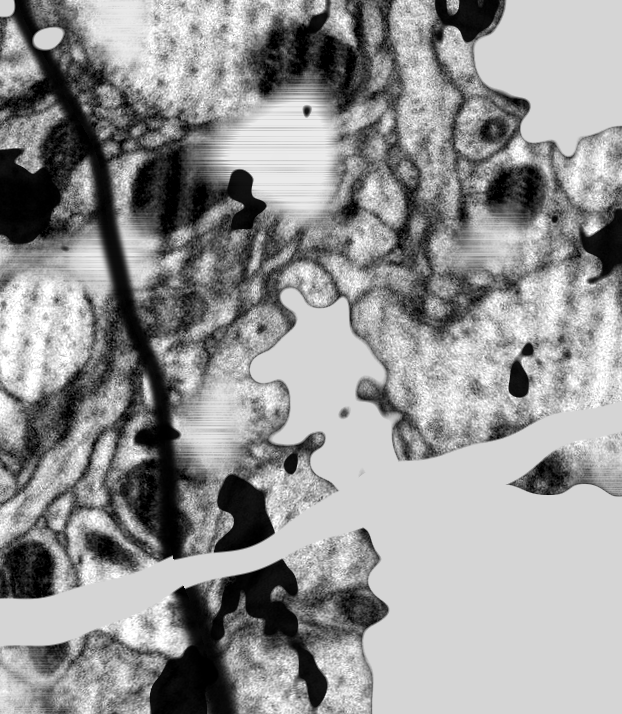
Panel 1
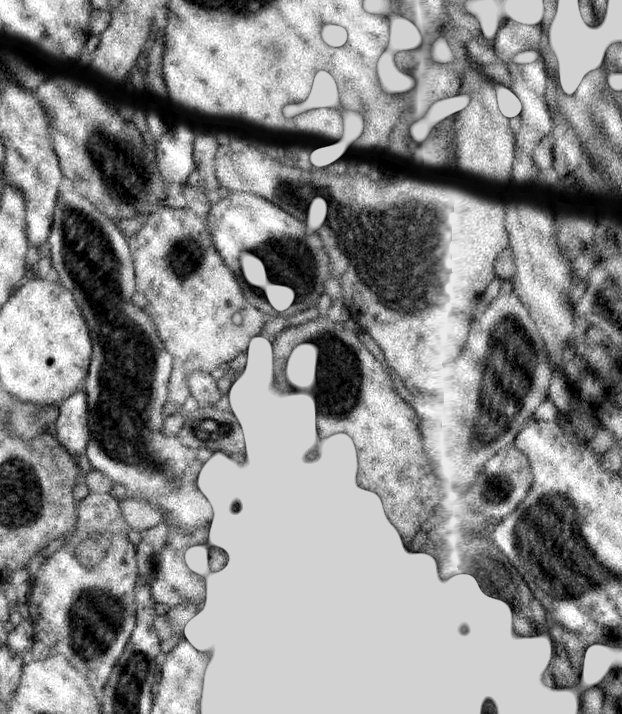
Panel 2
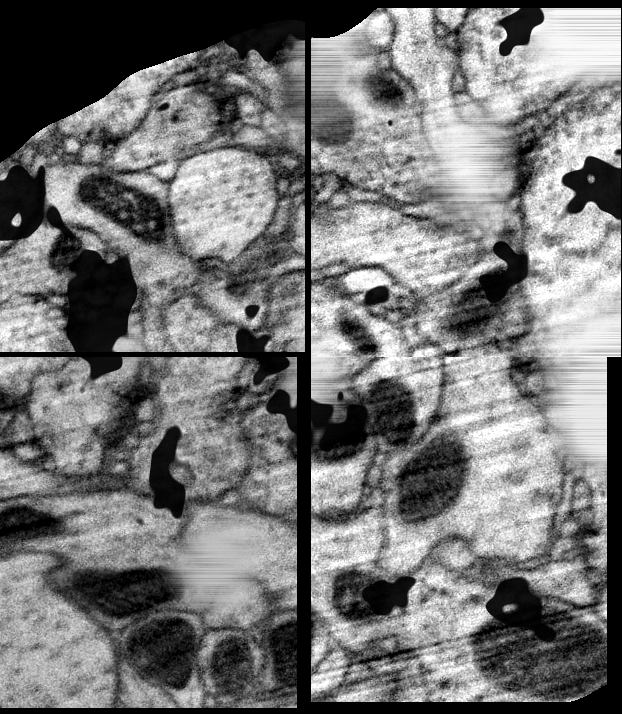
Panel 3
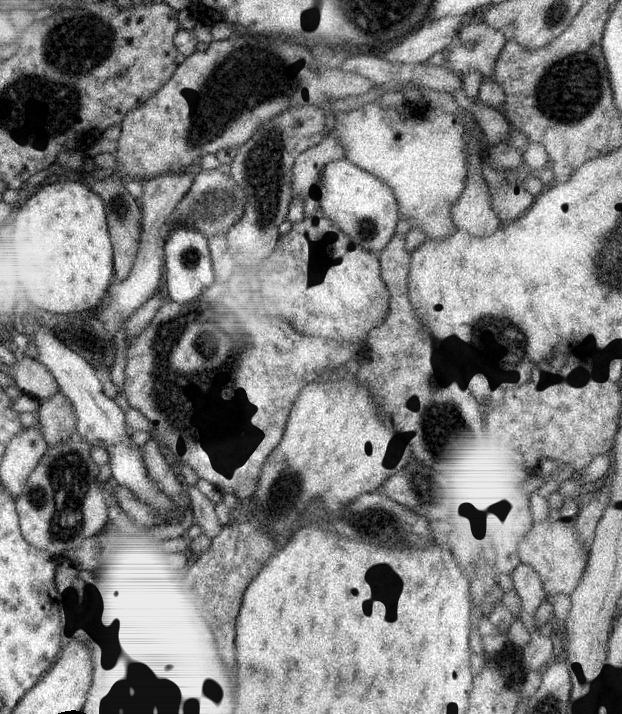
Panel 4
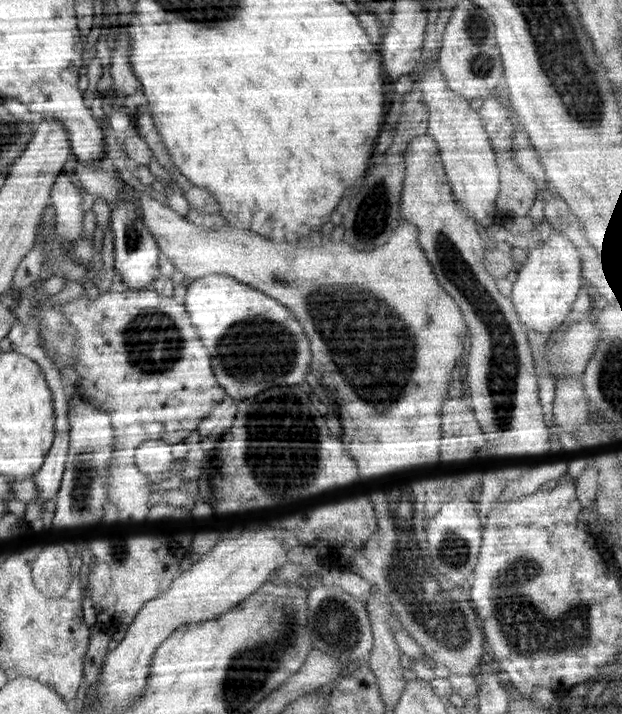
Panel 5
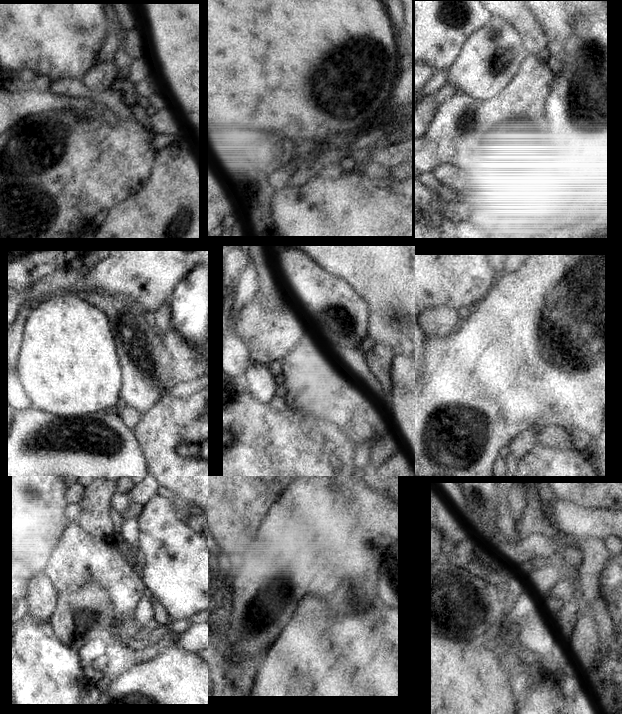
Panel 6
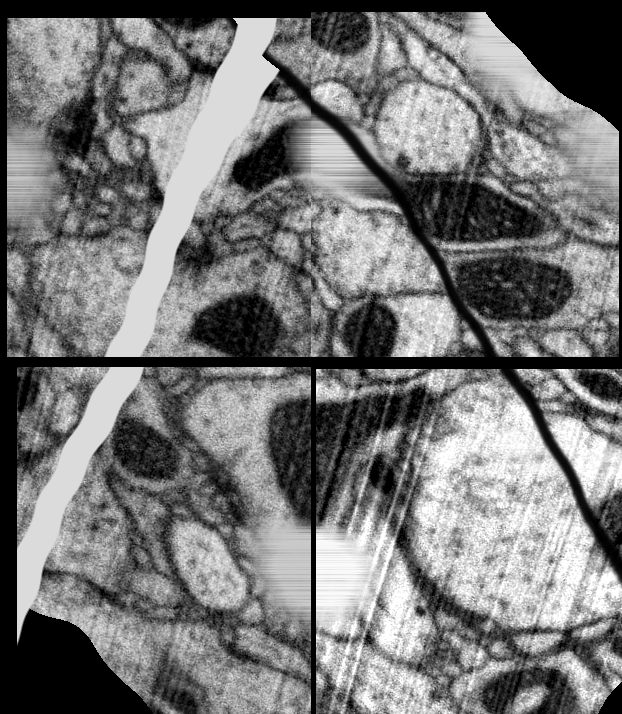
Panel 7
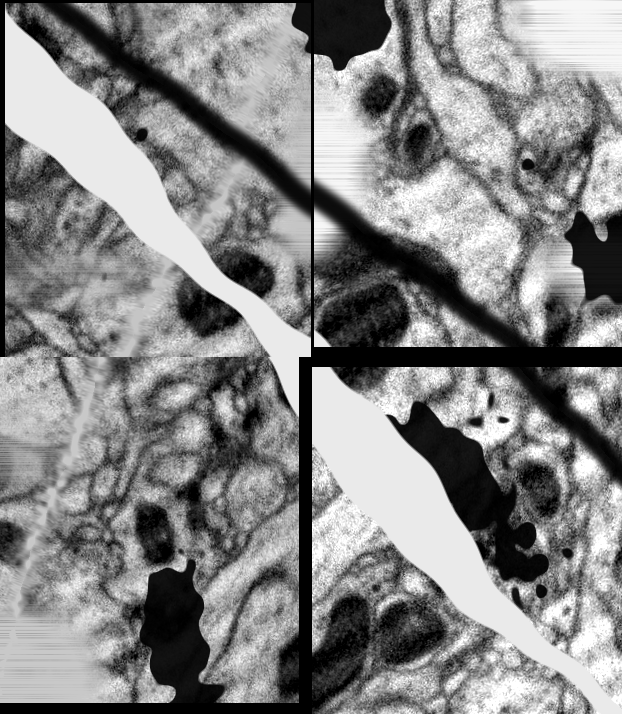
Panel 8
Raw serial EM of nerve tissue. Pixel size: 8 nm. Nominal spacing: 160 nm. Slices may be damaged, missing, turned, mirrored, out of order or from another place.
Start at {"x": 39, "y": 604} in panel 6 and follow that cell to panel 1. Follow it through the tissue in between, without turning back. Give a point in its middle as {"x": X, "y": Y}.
{"x": 59, "y": 469}

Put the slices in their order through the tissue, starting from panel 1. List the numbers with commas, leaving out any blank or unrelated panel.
1, 4, 6, 3, 8, 5, 2, 7

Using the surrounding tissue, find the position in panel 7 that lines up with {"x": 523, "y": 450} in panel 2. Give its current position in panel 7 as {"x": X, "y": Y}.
{"x": 44, "y": 415}

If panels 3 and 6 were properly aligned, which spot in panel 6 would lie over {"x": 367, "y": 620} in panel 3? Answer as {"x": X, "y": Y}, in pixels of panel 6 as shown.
{"x": 469, "y": 447}

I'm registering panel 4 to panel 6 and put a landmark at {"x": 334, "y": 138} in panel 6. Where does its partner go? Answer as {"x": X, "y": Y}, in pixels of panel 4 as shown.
{"x": 387, "y": 60}

